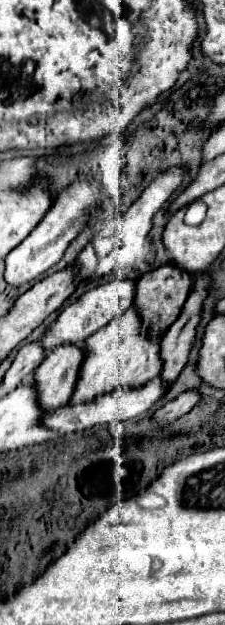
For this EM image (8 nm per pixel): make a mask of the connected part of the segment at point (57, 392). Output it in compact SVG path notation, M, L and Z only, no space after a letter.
M69 343L53 347L47 353L45 361L35 371L39 403L45 411L69 403L75 391L75 383L79 379L83 359L85 359L83 347Z

